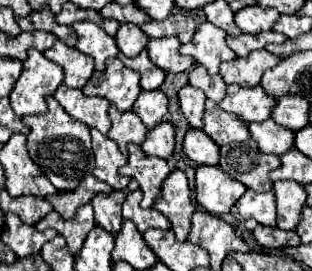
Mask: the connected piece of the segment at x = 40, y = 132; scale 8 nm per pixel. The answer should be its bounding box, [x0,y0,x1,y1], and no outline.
[23,96,95,192]

